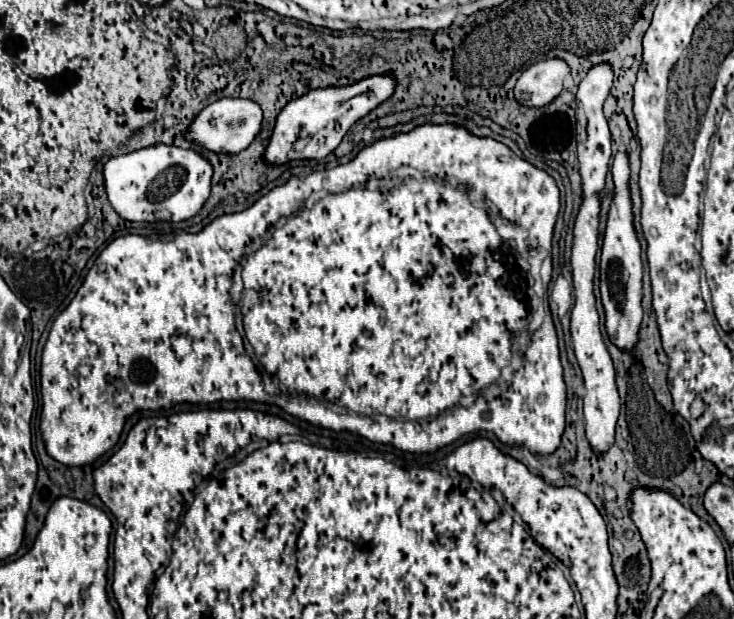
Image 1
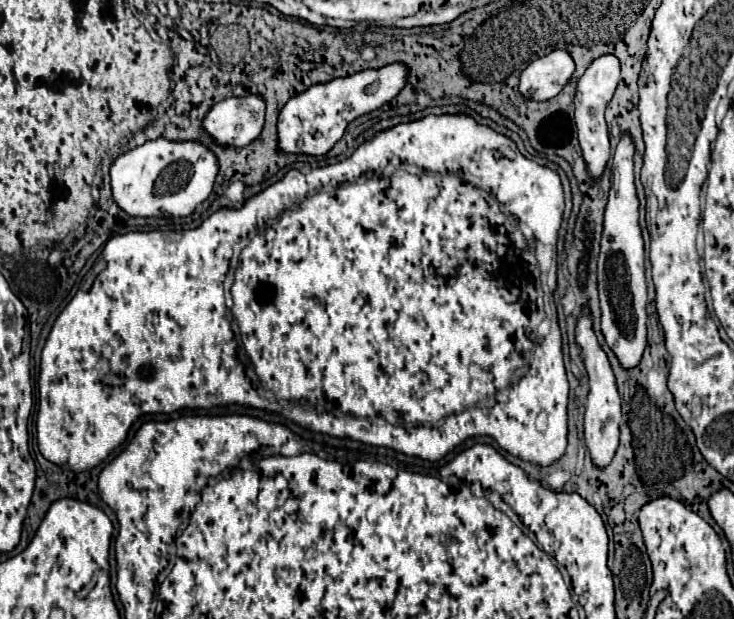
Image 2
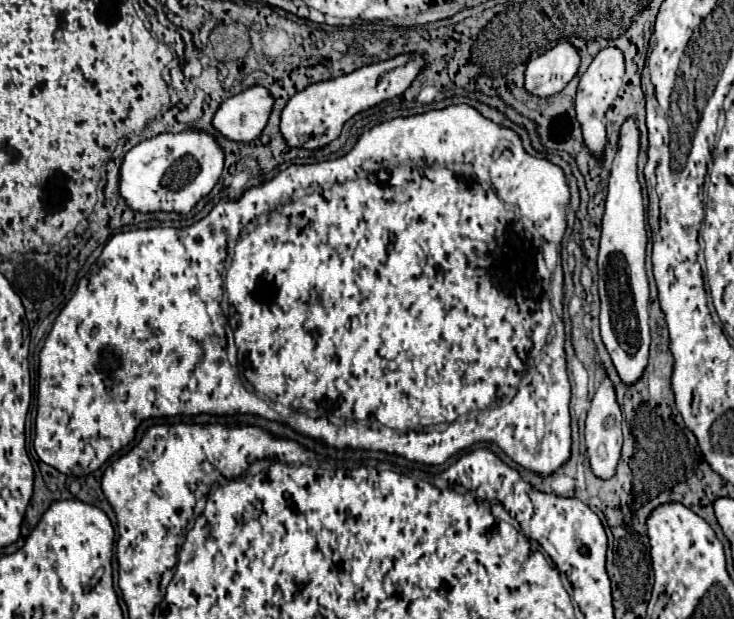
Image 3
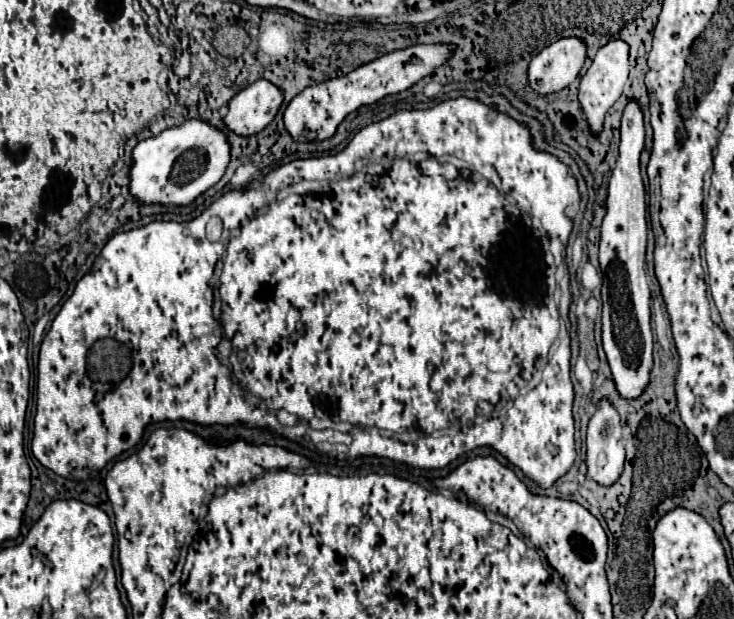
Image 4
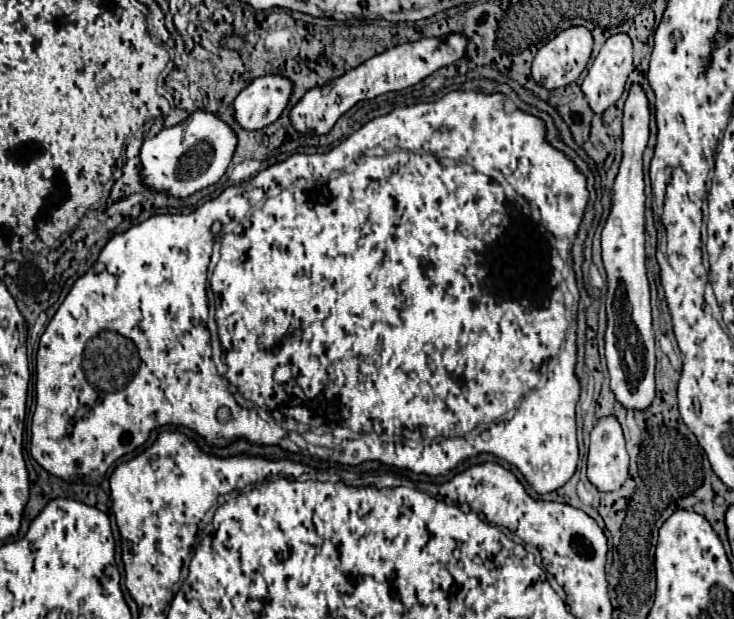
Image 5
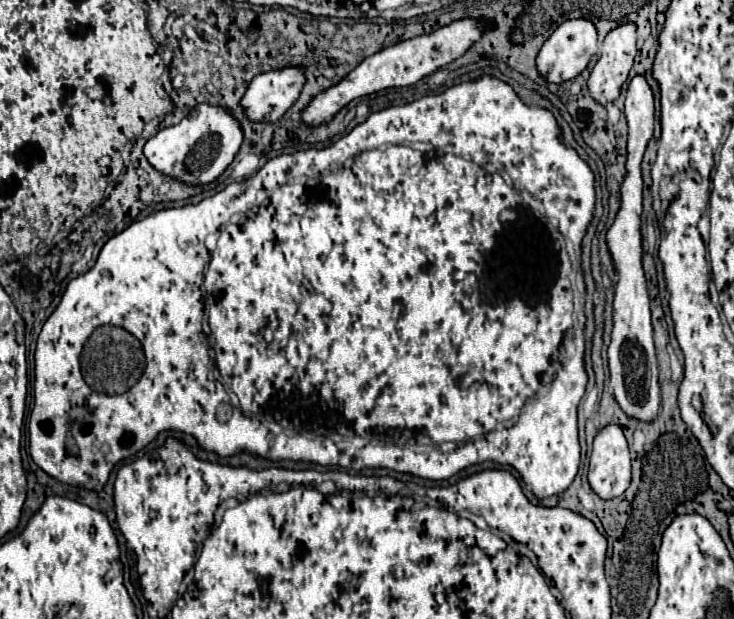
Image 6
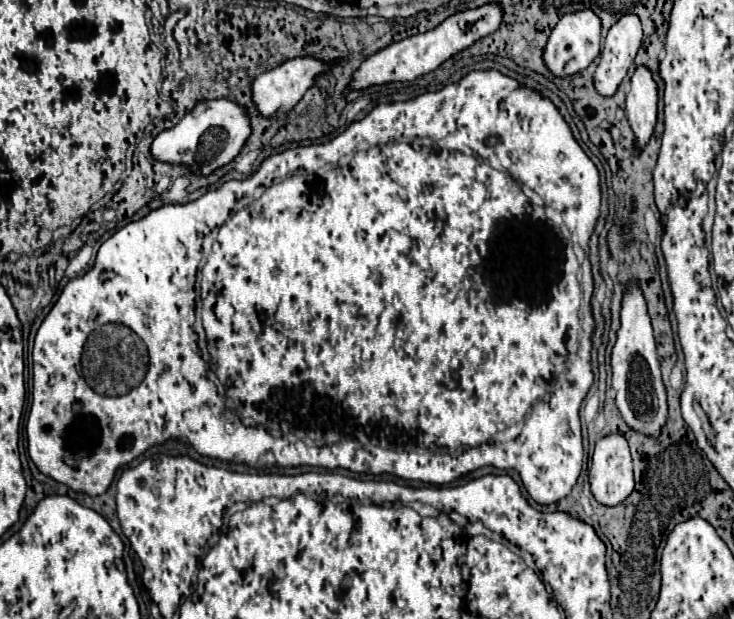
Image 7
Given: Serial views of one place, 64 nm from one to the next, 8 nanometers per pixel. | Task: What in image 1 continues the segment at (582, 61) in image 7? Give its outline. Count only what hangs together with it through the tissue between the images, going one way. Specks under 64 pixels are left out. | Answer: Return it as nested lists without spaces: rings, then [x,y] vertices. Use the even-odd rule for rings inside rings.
[[[544,60],[522,72],[514,86],[514,98],[518,104],[526,106],[546,106],[564,88],[564,78],[568,76],[568,64],[564,60]]]

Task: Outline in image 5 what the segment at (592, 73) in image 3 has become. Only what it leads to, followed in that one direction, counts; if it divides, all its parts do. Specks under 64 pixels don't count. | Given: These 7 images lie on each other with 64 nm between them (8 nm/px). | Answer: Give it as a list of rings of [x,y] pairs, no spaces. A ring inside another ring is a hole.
[[[616,34],[616,36],[610,36],[600,54],[594,58],[584,82],[582,82],[582,92],[584,92],[584,98],[588,100],[588,106],[594,114],[602,116],[606,108],[614,106],[618,102],[618,98],[622,96],[624,92],[624,84],[628,80],[628,74],[630,74],[630,68],[632,68],[632,42],[628,40],[628,36],[624,34]]]

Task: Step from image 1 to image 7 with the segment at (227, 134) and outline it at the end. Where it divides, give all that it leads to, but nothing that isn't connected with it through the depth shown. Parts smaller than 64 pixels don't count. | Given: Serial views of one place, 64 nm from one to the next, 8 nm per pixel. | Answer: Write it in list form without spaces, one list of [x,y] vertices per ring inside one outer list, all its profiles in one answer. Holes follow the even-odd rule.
[[[294,58],[294,60],[288,60],[288,62],[280,64],[274,70],[258,74],[252,82],[252,100],[254,100],[260,116],[278,118],[278,116],[290,112],[300,102],[304,92],[312,86],[312,80],[314,80],[316,72],[320,72],[320,60]]]

